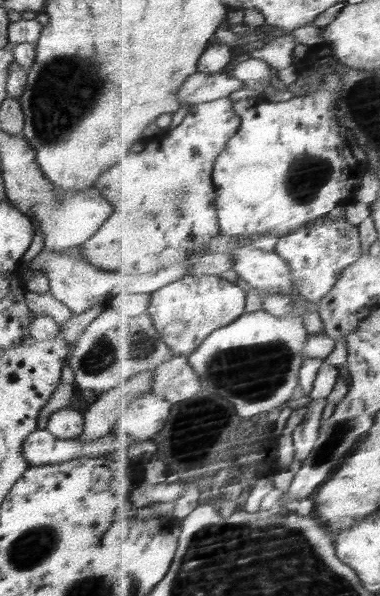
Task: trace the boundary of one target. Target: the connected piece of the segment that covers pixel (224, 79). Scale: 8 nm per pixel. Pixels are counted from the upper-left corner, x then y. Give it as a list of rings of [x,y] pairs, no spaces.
[[[227,71],[220,74],[197,72],[187,79],[179,99],[183,105],[199,105],[221,98],[228,98],[231,93],[245,88],[245,81],[237,79],[233,73]]]

